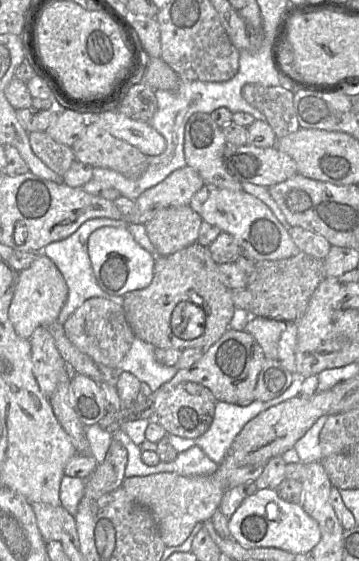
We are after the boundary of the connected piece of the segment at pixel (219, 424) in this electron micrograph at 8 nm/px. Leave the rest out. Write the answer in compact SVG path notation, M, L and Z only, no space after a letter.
M295 377L291 385L280 396L266 402L254 400L248 406L239 406L227 402L218 401L215 405L213 421L209 429L203 435L197 438L183 438L173 434L167 434L166 437L179 453L187 451L193 447L197 447L200 448L203 453L213 462L215 462L216 464L220 464L224 461L233 441L247 422L256 417L262 411L299 395L301 384L302 379L300 377Z

